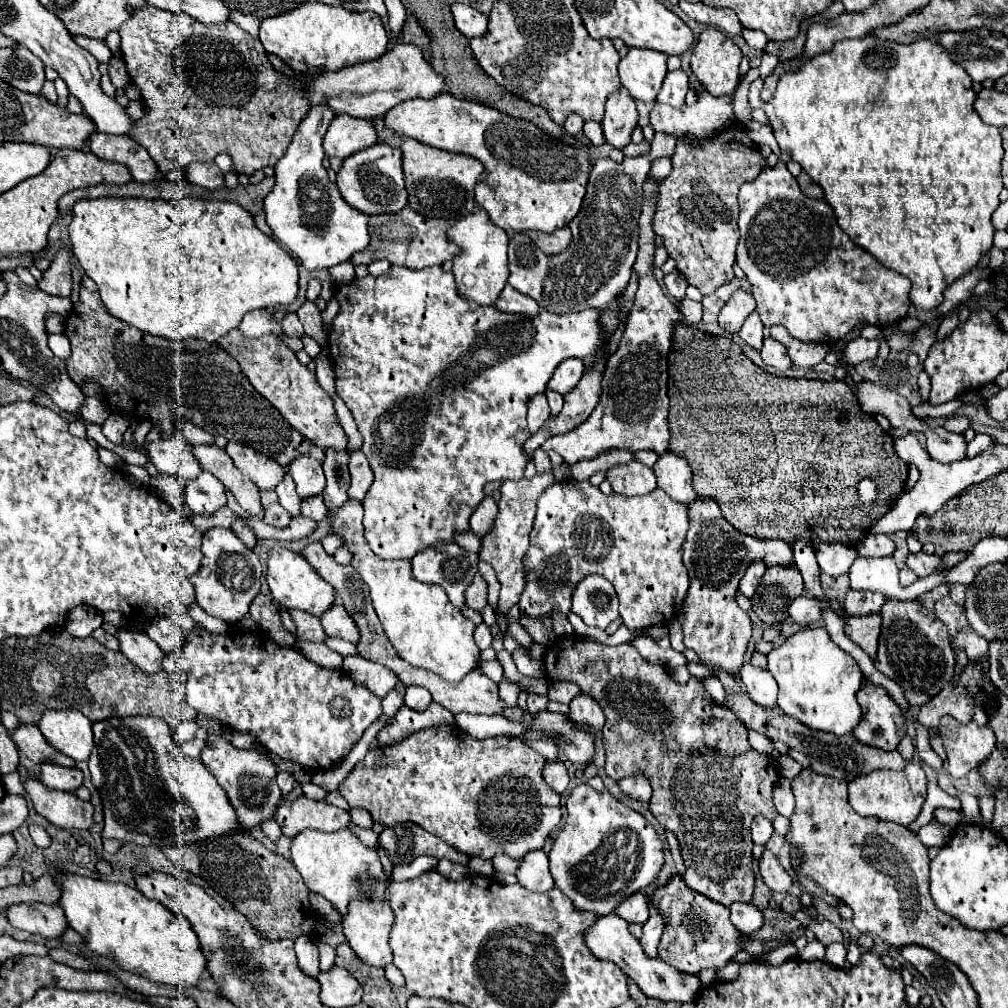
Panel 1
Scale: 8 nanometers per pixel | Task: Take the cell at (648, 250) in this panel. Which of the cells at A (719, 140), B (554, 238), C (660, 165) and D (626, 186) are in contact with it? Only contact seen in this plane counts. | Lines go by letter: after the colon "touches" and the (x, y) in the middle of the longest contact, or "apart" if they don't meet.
A: touches (656, 209)
B: apart
C: touches (655, 177)
D: touches (637, 221)

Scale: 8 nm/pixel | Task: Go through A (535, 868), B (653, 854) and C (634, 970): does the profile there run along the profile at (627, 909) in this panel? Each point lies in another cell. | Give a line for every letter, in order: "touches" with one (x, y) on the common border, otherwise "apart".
A: apart
B: touches (624, 899)
C: touches (621, 917)

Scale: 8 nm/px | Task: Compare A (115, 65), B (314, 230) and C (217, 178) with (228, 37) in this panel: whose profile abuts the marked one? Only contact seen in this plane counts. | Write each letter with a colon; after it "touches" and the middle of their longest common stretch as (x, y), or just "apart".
A: touches (126, 68)
B: touches (292, 137)
C: touches (199, 161)

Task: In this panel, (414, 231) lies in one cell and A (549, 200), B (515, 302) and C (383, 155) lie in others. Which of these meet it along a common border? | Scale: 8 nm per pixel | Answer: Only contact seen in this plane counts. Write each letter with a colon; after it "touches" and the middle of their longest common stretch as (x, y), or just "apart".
A: apart
B: apart
C: touches (389, 213)

